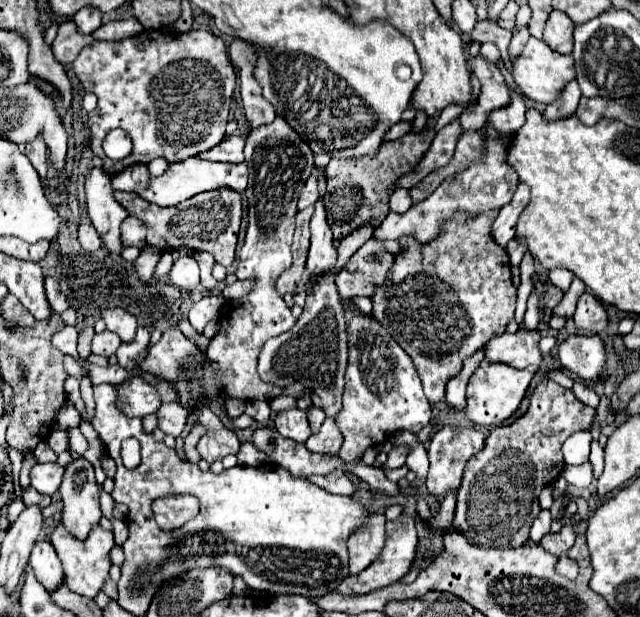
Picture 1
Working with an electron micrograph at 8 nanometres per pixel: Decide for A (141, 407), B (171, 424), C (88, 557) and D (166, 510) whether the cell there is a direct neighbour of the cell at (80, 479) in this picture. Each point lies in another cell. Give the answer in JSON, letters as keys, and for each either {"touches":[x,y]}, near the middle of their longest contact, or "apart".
{"A":"apart","B":"apart","C":{"touches":[72,533]},"D":"apart"}

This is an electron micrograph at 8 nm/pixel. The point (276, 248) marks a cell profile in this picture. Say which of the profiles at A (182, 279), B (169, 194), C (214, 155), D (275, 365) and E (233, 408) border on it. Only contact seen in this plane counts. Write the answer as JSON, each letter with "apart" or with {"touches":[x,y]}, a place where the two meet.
{"A":"apart","B":{"touches":[248,174]},"C":{"touches":[243,148]},"D":{"touches":[259,355]},"E":{"touches":[236,397]}}

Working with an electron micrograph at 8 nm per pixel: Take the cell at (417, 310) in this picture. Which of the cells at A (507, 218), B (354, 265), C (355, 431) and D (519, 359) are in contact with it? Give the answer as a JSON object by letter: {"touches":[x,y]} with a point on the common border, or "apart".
{"A":{"touches":[491,231]},"B":{"touches":[387,277]},"C":{"touches":[405,352]},"D":{"touches":[492,338]}}

